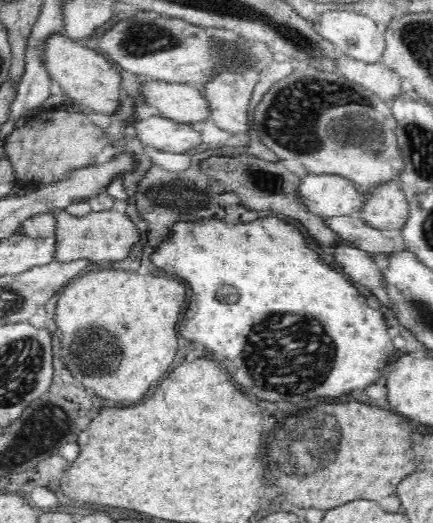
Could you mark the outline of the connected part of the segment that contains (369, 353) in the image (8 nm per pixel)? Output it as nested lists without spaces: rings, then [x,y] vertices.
[[[276,216],[253,223],[208,219],[174,223],[170,232],[150,259],[156,268],[172,275],[176,273],[192,287],[192,297],[180,323],[184,329],[180,329],[180,333],[198,347],[206,347],[214,353],[216,361],[222,361],[234,381],[246,391],[266,401],[292,399],[294,403],[314,397],[346,395],[354,389],[365,389],[380,379],[382,369],[396,350],[388,335],[384,315],[370,309],[352,282],[324,263],[320,254],[309,249],[304,235],[292,225]]]

